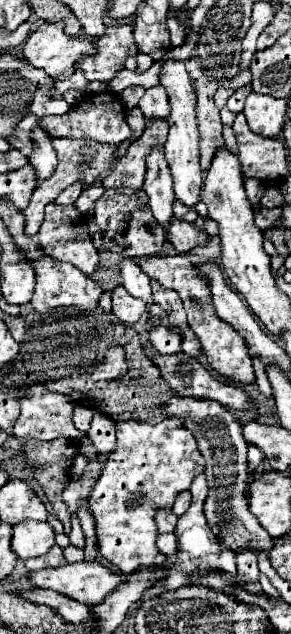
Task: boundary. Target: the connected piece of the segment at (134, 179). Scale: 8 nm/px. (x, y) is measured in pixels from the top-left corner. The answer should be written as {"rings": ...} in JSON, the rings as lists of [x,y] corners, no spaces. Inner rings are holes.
{"rings":[[[154,121],[150,127],[146,127],[144,135],[134,141],[128,149],[128,153],[122,159],[114,159],[114,151],[118,149],[114,147],[98,147],[98,143],[86,143],[86,139],[52,139],[52,145],[56,149],[58,155],[58,167],[56,171],[42,181],[34,195],[30,197],[30,203],[26,209],[22,209],[24,215],[24,233],[26,235],[36,235],[42,219],[44,219],[44,207],[48,203],[54,203],[54,199],[60,195],[60,191],[64,191],[68,185],[76,183],[76,181],[84,181],[84,185],[92,185],[92,181],[96,177],[102,177],[102,183],[106,189],[120,189],[120,187],[132,187],[132,189],[142,189],[144,183],[144,173],[146,173],[146,157],[150,155],[150,151],[154,147],[162,147],[166,141],[166,133],[168,133],[168,123],[166,121]]]}

